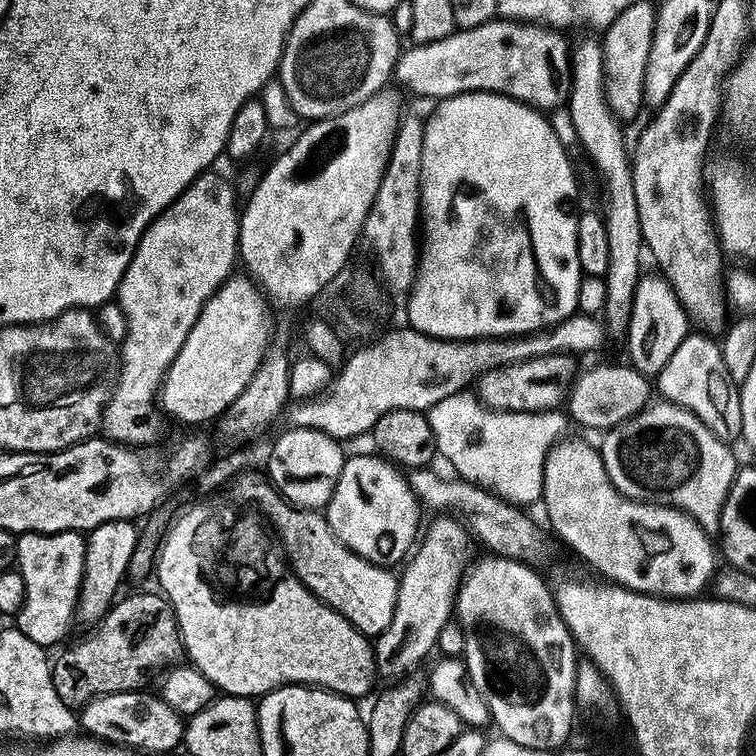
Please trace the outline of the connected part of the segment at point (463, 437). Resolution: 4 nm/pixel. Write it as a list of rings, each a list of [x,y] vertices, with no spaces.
[[[460,392],[457,396],[446,398],[438,402],[432,411],[427,413],[428,421],[436,435],[436,451],[441,457],[445,456],[459,475],[480,488],[495,492],[501,500],[517,506],[539,505],[544,494],[544,467],[548,461],[548,454],[560,442],[564,432],[570,425],[567,415],[557,414],[555,411],[526,413],[496,411],[483,403],[476,394]]]

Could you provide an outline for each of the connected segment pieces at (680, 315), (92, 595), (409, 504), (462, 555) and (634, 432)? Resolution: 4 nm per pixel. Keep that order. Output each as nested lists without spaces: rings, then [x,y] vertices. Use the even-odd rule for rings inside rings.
[[[658,274],[641,277],[633,298],[632,316],[626,333],[631,367],[643,376],[658,378],[682,342],[691,335],[690,322],[692,320],[688,310],[665,277]]]
[[[119,520],[103,524],[90,533],[87,541],[88,557],[84,567],[84,585],[80,591],[80,611],[78,613],[81,621],[85,620],[90,626],[103,623],[108,617],[108,611],[112,605],[117,603],[116,591],[124,584],[124,575],[136,556],[136,547],[140,544],[140,536],[136,533],[137,525],[130,520]]]
[[[376,456],[345,459],[342,478],[326,509],[326,519],[332,533],[363,560],[381,566],[403,565],[417,547],[422,532],[422,508],[405,473],[387,459]]]
[[[441,515],[429,528],[427,525],[422,536],[422,543],[415,553],[416,560],[415,556],[409,559],[403,569],[404,576],[402,572],[399,577],[400,589],[398,590],[398,606],[394,610],[394,622],[390,622],[387,630],[374,640],[376,671],[381,681],[406,679],[432,651],[434,653],[437,651],[442,632],[454,620],[456,598],[469,571],[468,563],[472,560],[472,544],[474,545],[474,540],[468,529],[459,520],[453,520],[451,516]]]
[[[653,403],[645,408],[639,416],[635,416],[633,420],[627,420],[619,428],[611,429],[605,435],[608,437],[605,438],[604,445],[599,445],[598,451],[604,458],[604,465],[609,478],[612,479],[612,485],[621,490],[626,490],[627,495],[632,498],[643,497],[640,495],[649,488],[654,495],[661,496],[661,498],[656,498],[668,502],[671,501],[668,499],[672,496],[672,484],[680,484],[676,488],[675,507],[688,513],[689,516],[693,516],[705,532],[709,534],[719,533],[720,519],[738,471],[736,456],[732,453],[733,449],[722,443],[697,416],[690,414],[690,410],[679,408],[676,404],[659,403]],[[628,463],[636,464],[636,476],[640,480],[635,480],[628,473],[628,468],[624,465]]]

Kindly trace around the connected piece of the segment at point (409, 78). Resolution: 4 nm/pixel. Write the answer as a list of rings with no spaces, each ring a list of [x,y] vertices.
[[[493,22],[474,30],[457,30],[442,42],[409,47],[409,52],[407,49],[397,61],[394,76],[414,95],[425,96],[431,102],[464,96],[468,92],[495,92],[537,110],[563,109],[570,92],[570,57],[568,44],[560,36],[563,35],[559,31],[527,22]]]

